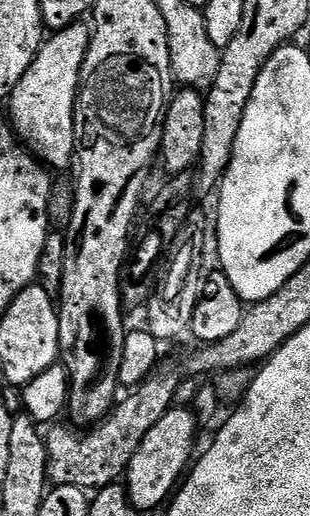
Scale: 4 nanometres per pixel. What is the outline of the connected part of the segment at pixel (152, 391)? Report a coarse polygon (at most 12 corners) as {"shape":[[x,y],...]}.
{"shape":[[150,377],[85,432],[54,424],[48,480],[120,482],[147,431],[174,408],[178,378]]}

